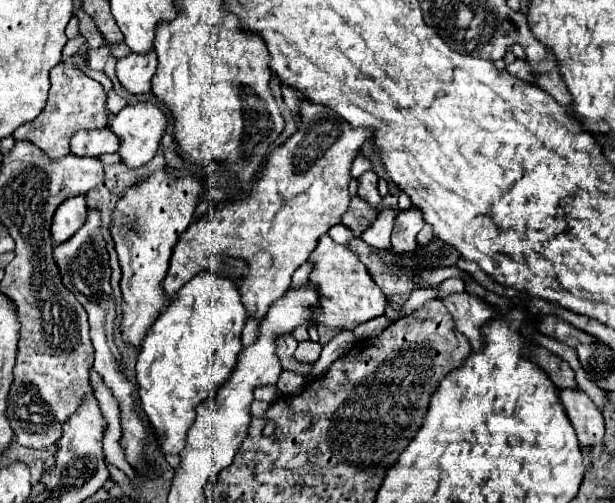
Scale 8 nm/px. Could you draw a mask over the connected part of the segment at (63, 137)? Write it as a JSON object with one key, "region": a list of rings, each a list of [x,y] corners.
{"region":[[[60,62],[50,70],[50,96],[40,112],[40,116],[32,124],[24,124],[16,130],[16,140],[28,140],[44,150],[50,158],[58,160],[70,154],[70,138],[78,130],[88,128],[106,128],[108,126],[108,108],[106,94],[100,82],[82,74],[82,70],[72,62]]]}

